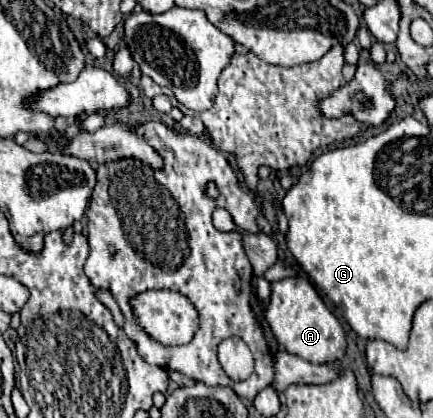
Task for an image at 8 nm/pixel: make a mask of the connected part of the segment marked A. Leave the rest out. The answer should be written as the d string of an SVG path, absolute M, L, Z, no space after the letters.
M305 276L271 282L271 298L265 304L265 320L269 322L279 346L303 360L309 360L313 364L327 364L345 354L347 342L339 320L325 306L325 302Z

